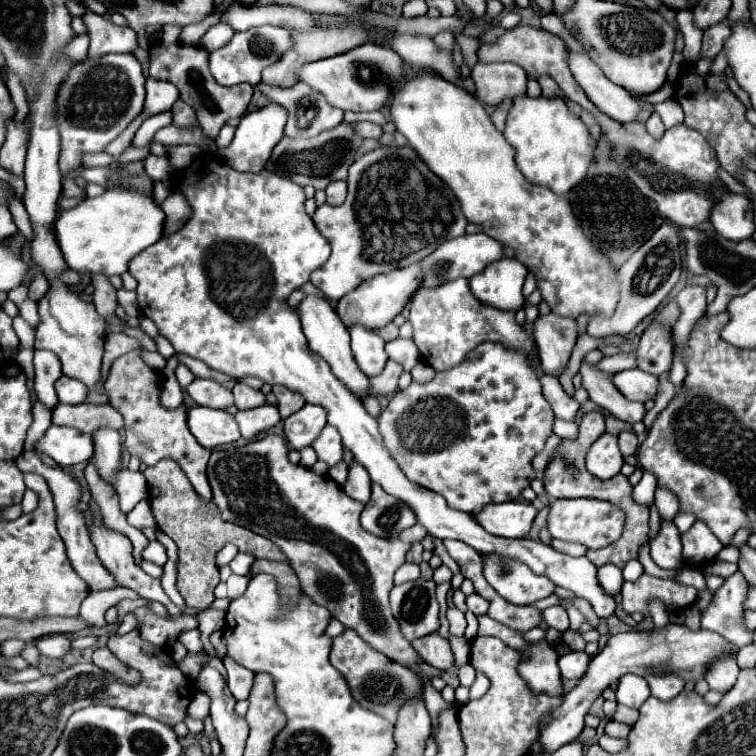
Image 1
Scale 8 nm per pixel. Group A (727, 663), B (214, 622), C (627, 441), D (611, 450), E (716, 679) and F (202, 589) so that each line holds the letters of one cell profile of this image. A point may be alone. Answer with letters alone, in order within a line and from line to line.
A E
B
C
D
F

